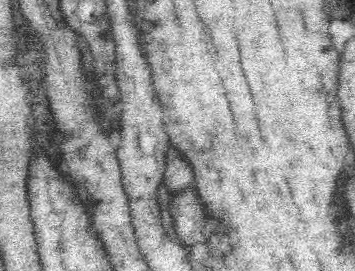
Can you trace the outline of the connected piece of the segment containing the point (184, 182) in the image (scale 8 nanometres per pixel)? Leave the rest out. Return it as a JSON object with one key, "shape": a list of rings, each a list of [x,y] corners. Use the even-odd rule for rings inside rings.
{"shape":[[[170,145],[166,152],[166,165],[163,181],[170,192],[170,198],[186,191],[194,183],[192,164]]]}

